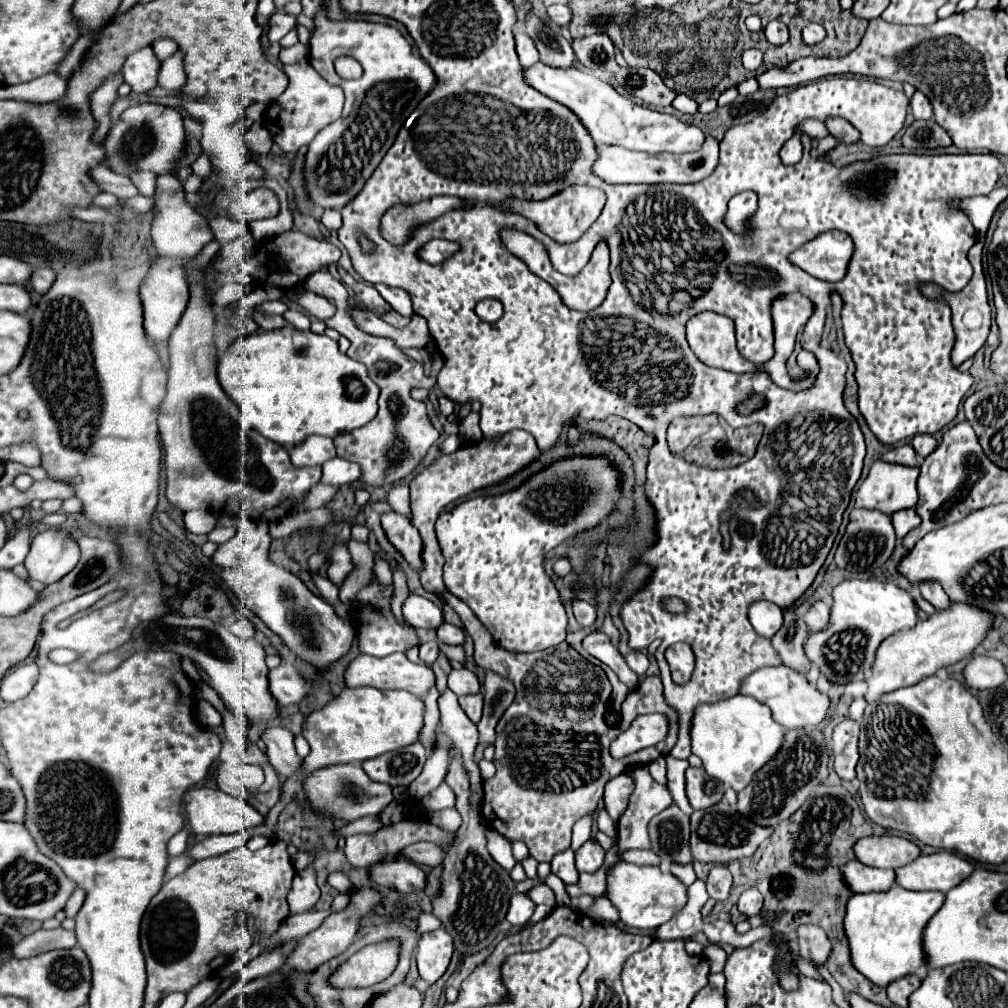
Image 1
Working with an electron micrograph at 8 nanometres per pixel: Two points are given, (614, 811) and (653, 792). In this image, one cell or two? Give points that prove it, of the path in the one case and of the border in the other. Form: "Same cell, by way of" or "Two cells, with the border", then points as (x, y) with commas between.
Two cells, with the border (617, 822), (628, 808), (630, 797), (635, 789), (634, 778), (627, 774), (627, 772)

